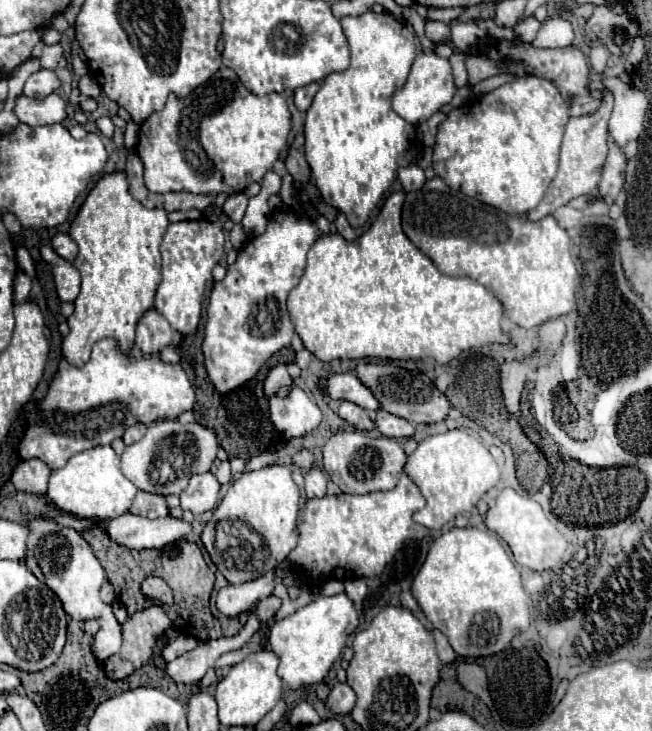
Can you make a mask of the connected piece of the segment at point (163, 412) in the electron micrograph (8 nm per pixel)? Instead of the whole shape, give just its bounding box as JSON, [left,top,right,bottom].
[18,339,194,469]

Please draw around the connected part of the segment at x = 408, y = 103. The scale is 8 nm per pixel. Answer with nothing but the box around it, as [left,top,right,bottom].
[392,53,456,125]

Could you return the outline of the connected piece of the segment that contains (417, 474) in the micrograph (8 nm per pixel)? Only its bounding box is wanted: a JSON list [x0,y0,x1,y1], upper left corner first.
[404,429,500,529]

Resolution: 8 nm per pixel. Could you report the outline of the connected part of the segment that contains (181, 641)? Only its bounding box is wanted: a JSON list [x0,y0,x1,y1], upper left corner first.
[162,635,198,661]

